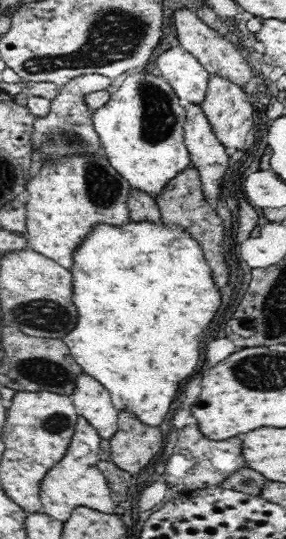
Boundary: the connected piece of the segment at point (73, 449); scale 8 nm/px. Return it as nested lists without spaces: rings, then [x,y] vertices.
[[[78,415],[74,435],[71,437],[65,456],[41,479],[41,512],[64,523],[76,506],[87,506],[99,512],[115,513],[115,502],[111,499],[111,489],[107,479],[98,469],[100,444],[102,438],[83,416]]]

